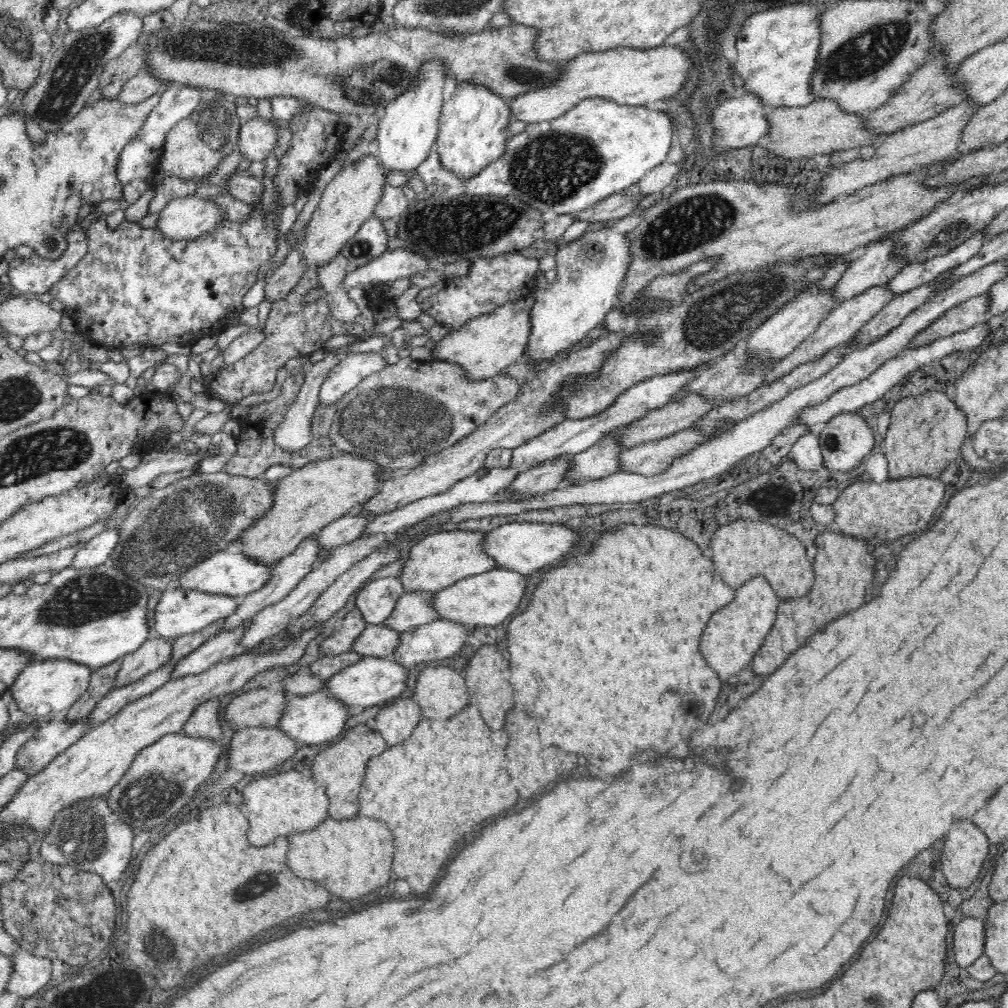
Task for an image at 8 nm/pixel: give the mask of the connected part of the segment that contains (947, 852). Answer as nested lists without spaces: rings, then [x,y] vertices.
[[[962,820],[962,824],[956,824],[952,832],[946,834],[942,870],[951,887],[965,889],[978,878],[988,846],[986,834],[968,820]]]

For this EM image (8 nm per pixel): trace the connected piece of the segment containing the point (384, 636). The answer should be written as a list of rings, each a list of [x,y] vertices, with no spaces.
[[[368,623],[361,632],[361,635],[353,640],[350,651],[356,652],[356,654],[363,657],[390,658],[396,645],[399,643],[399,636],[400,633],[396,632],[394,628],[386,628],[384,627],[384,624],[378,625]]]

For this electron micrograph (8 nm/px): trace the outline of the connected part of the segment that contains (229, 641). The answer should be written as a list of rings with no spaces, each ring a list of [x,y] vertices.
[[[246,620],[242,626],[229,631],[219,631],[198,650],[194,650],[188,656],[184,656],[182,660],[178,660],[178,664],[174,666],[174,672],[172,672],[172,679],[204,672],[210,666],[238,654],[240,638],[252,624],[251,620]]]

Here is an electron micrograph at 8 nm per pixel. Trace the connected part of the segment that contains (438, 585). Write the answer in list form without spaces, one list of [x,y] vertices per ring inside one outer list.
[[[441,531],[426,535],[410,548],[410,556],[397,576],[405,592],[438,592],[467,576],[482,574],[496,568],[492,560],[482,552],[483,533],[480,531]]]

